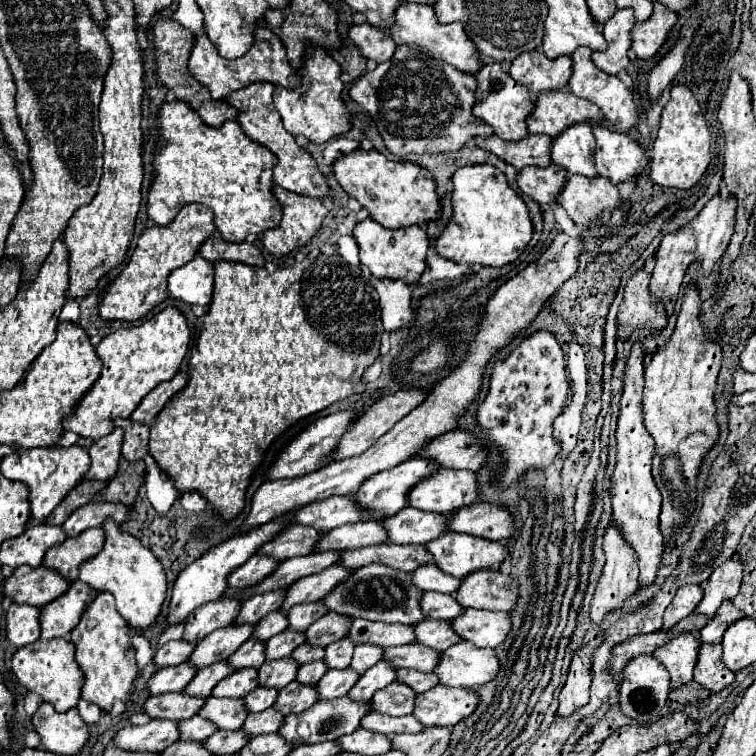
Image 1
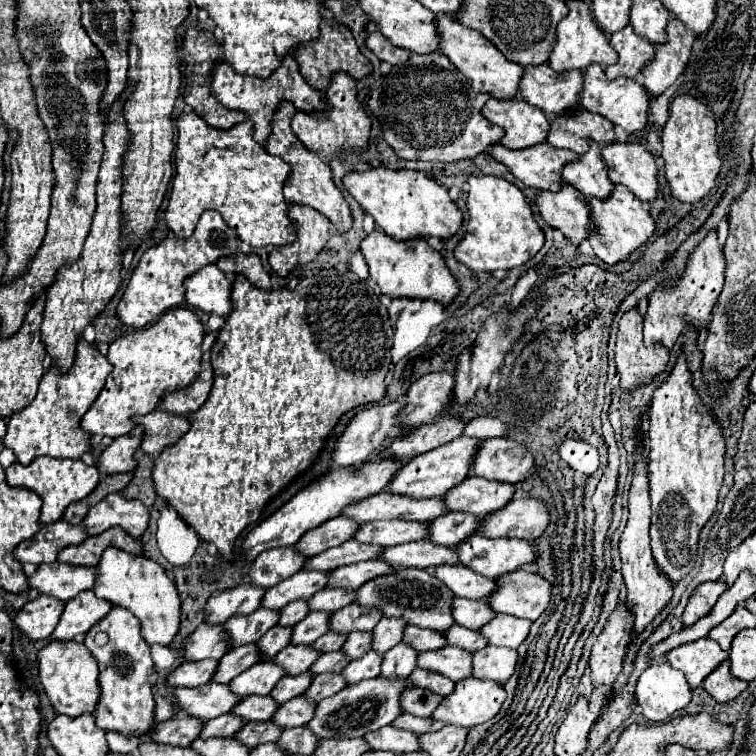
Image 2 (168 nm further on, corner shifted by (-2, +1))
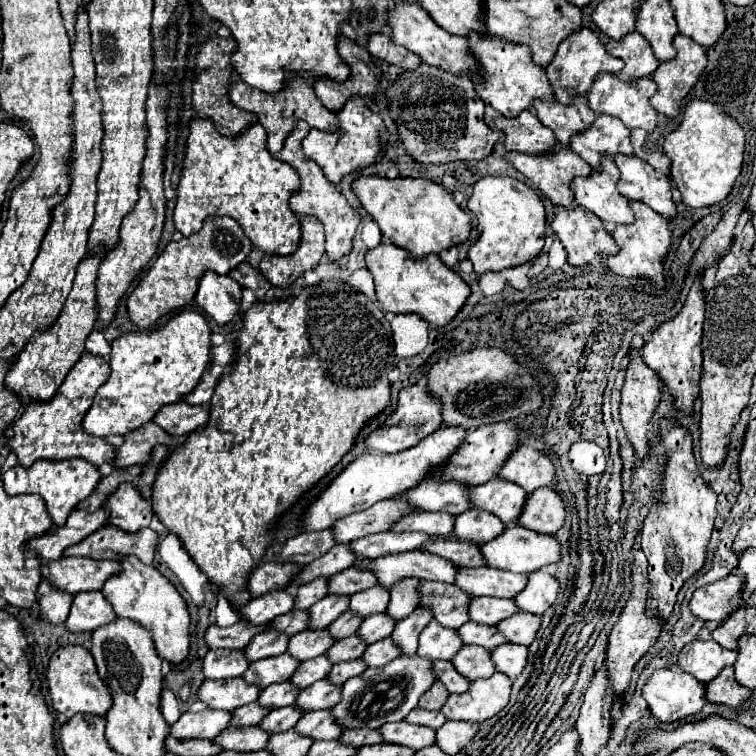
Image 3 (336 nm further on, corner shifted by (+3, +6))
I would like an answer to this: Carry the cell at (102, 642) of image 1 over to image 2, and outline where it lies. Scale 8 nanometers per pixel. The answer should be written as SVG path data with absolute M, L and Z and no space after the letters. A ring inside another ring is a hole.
M113 607L109 617L97 623L85 637L85 647L99 663L99 685L101 685L101 699L95 711L97 727L103 731L115 731L121 735L135 735L145 737L151 733L155 725L155 701L149 683L149 675L155 671L155 663L151 659L151 651L147 641L141 637L141 623L139 619L123 607ZM103 631L109 635L109 643L99 647L95 645L95 635Z

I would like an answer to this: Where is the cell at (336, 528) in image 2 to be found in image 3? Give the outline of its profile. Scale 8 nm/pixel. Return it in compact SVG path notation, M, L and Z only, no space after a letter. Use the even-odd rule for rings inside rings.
M382 500L364 512L354 512L350 516L336 520L330 526L330 532L336 542L348 544L368 534L386 532L392 520L398 520L408 512L412 512L412 508L408 508L408 504L400 504L400 500Z

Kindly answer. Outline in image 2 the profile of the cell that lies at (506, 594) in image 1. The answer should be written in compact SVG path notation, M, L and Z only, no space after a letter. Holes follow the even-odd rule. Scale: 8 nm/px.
M523 569L497 579L501 585L487 601L495 613L535 621L551 603L551 583Z

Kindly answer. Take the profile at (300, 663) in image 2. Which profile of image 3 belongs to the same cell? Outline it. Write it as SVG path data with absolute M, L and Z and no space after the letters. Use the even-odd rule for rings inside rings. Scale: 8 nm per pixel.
M304 630L298 632L296 636L290 638L288 642L288 654L294 656L296 660L310 660L316 658L320 654L324 654L330 646L332 646L332 638L328 634L328 630L320 630L320 632L312 632L312 630Z

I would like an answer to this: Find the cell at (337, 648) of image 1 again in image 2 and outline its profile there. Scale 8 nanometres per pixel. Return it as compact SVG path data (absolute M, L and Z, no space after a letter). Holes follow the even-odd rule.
M353 631L353 633L347 635L347 641L343 645L343 651L351 659L359 659L365 653L371 651L371 643L373 643L373 633L371 631Z

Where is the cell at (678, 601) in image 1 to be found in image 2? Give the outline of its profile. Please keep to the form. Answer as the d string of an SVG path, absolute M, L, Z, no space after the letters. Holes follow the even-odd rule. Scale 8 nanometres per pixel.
M711 581L711 583L703 583L699 585L693 593L691 599L685 607L683 613L683 625L689 627L695 621L699 621L699 617L705 617L705 613L709 613L709 609L713 609L713 605L717 603L717 597L727 589L725 581Z

